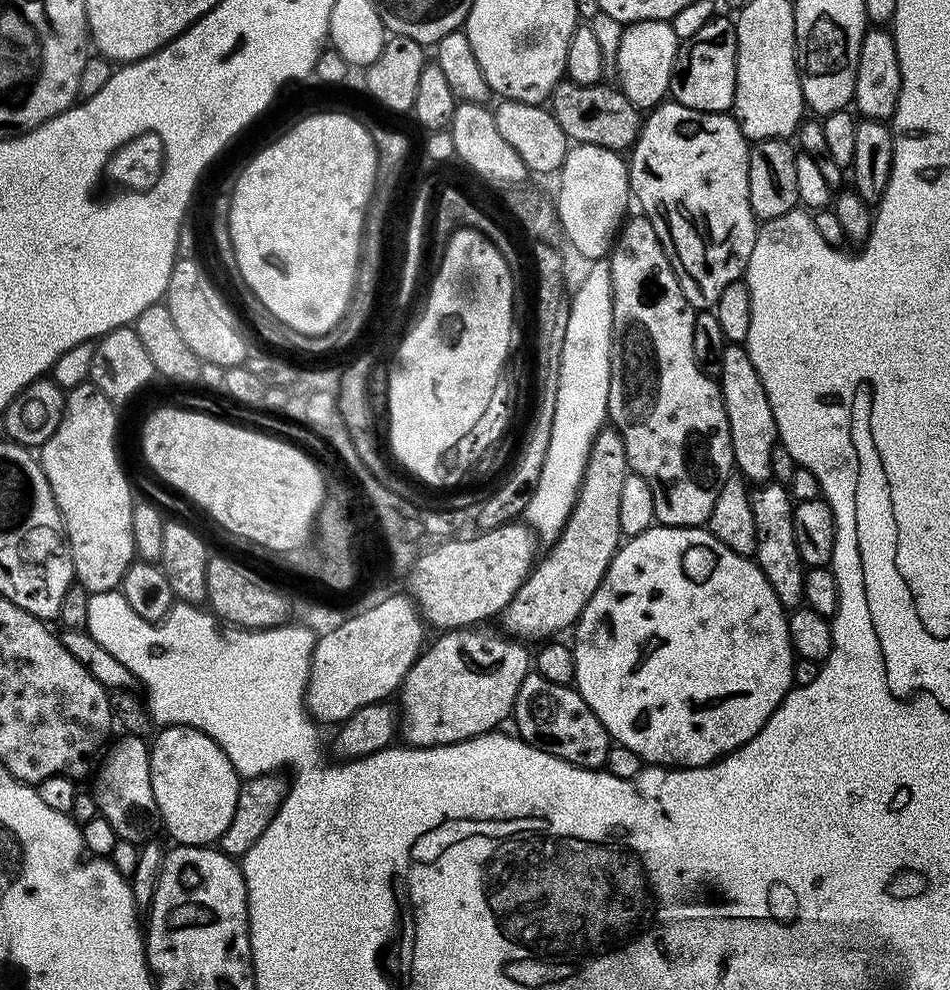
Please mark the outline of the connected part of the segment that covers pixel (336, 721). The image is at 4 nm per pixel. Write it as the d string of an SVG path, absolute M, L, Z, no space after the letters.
M391 593L385 602L364 608L356 616L345 617L338 628L317 639L312 651L305 696L309 715L317 723L334 724L333 726L343 724L360 708L389 699L388 696L391 693L393 695L401 687L405 675L420 656L426 642L426 639L424 640L426 626L419 609L409 595L402 594Z

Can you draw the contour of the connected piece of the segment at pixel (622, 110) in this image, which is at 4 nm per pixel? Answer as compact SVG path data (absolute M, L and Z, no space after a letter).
M563 80L553 88L552 95L548 99L548 109L573 143L596 145L621 153L631 149L640 136L642 114L625 98L621 90L613 85L612 87L606 85L607 83L604 82L591 85L576 84L569 80Z

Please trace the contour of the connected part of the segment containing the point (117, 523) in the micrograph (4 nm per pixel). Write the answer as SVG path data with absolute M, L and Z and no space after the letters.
M91 382L67 389L64 417L58 422L58 430L54 430L54 434L50 434L48 441L38 449L38 459L46 474L46 482L50 482L54 502L64 520L64 535L68 537L72 551L76 580L90 594L119 589L126 570L134 563L136 556L132 533L134 497L128 485L128 476L120 465L120 456L116 453L116 412L117 405Z

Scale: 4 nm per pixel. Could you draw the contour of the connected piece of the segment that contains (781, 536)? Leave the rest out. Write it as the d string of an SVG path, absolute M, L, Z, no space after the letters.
M765 482L751 493L756 527L756 565L766 574L766 582L774 586L778 602L786 610L795 610L805 603L804 574L806 566L798 554L798 542L794 538L794 501L783 483Z

